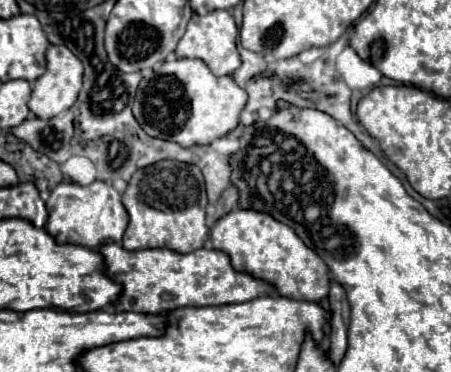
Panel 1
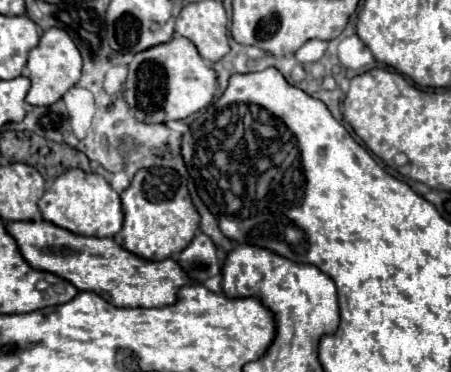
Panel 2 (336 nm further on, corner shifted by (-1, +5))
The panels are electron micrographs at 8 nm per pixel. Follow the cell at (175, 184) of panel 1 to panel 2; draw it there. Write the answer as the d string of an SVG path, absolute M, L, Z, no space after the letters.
M170 168L138 170L132 184L120 194L124 210L124 226L114 240L144 260L166 260L182 252L196 236L200 216L186 190L186 180Z

